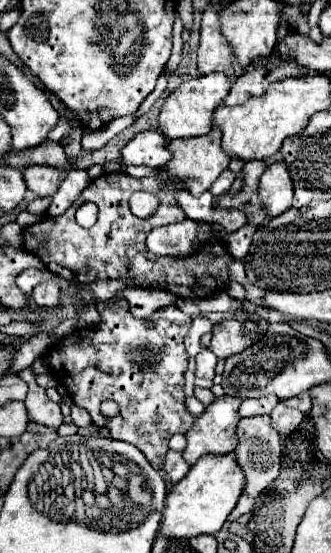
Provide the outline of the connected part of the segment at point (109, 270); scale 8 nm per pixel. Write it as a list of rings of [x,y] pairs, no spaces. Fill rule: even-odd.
[[[160,170],[156,176],[146,176],[146,178],[132,178],[132,176],[124,174],[124,172],[106,172],[100,178],[92,180],[90,186],[78,196],[78,200],[62,216],[44,218],[44,220],[24,228],[24,232],[22,232],[22,246],[24,246],[26,252],[32,252],[34,256],[38,256],[52,274],[58,274],[64,280],[70,280],[70,282],[76,282],[76,284],[88,284],[88,282],[96,282],[96,280],[122,280],[122,282],[132,280],[134,288],[168,290],[168,292],[176,294],[178,298],[210,298],[210,296],[214,296],[214,294],[218,294],[218,292],[222,292],[226,288],[226,284],[228,284],[228,266],[234,260],[230,256],[224,240],[222,238],[210,238],[200,248],[192,250],[192,254],[188,258],[158,258],[152,252],[148,252],[148,248],[146,248],[146,234],[152,228],[158,228],[158,226],[182,222],[186,218],[182,206],[178,202],[174,202],[174,204],[160,204],[156,214],[152,214],[146,220],[136,218],[130,212],[130,208],[128,208],[128,198],[130,198],[132,192],[146,190],[146,192],[156,194],[156,192],[160,192],[160,184],[162,182],[164,182],[164,170]],[[84,202],[94,202],[98,206],[98,222],[92,228],[88,228],[88,230],[82,228],[74,220],[76,210]]]

